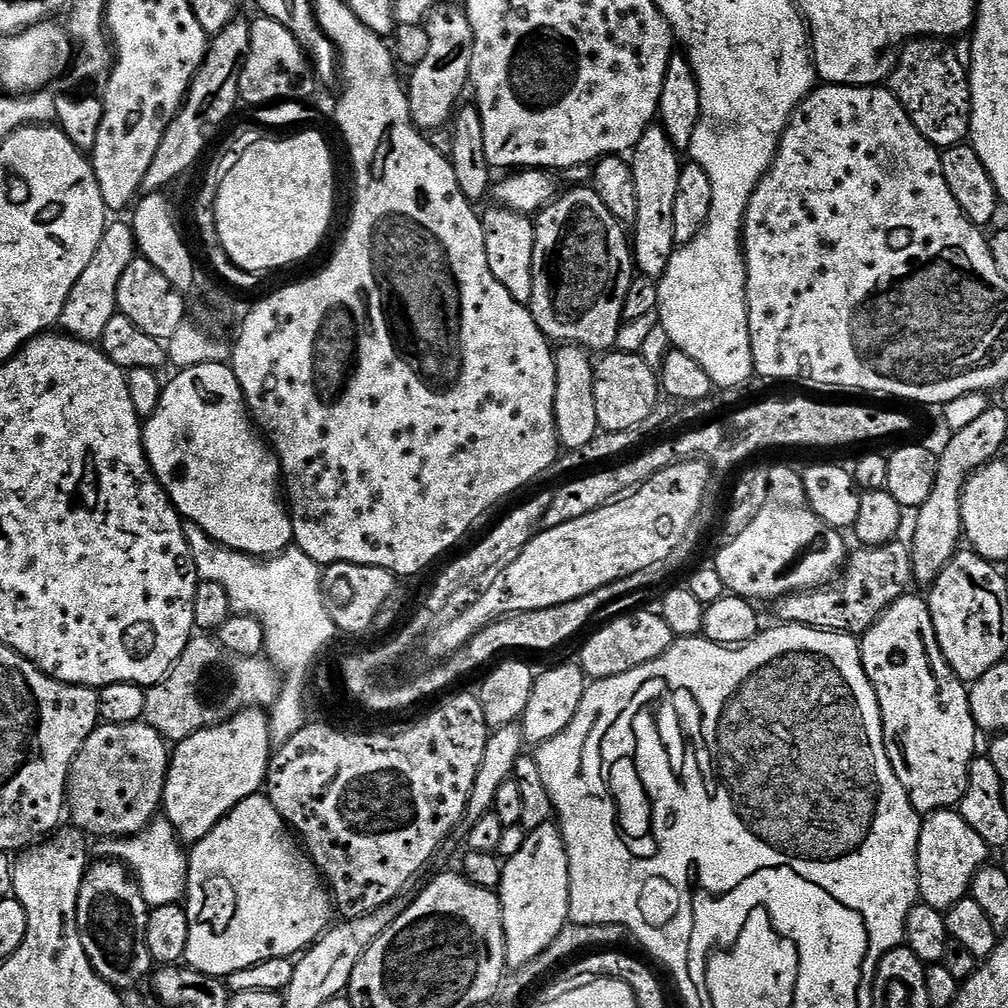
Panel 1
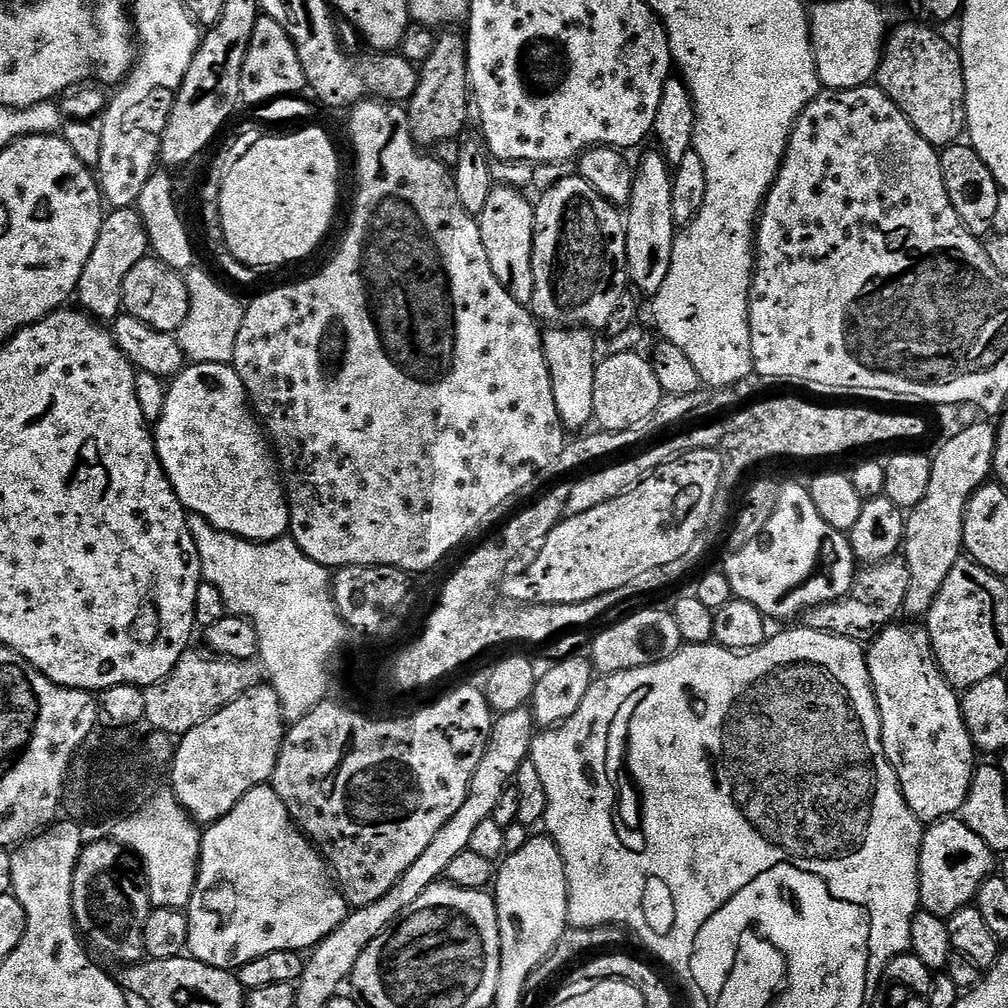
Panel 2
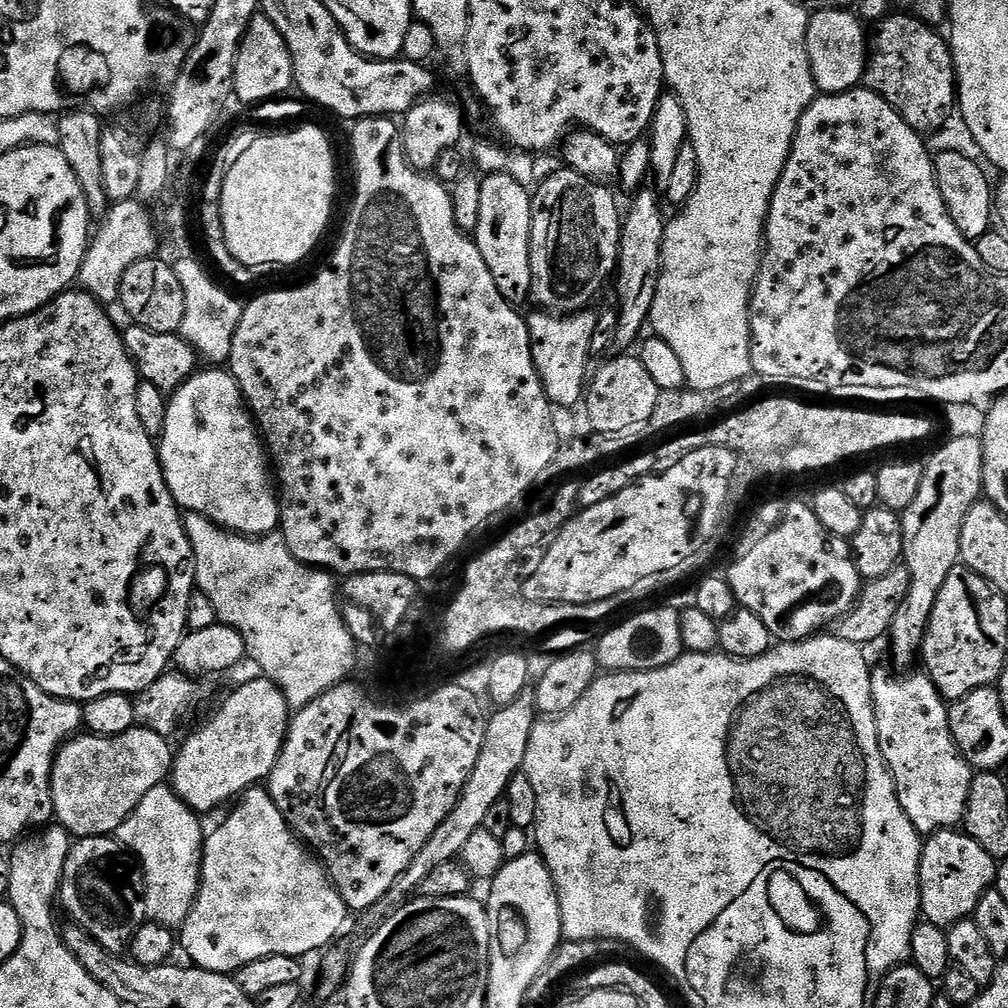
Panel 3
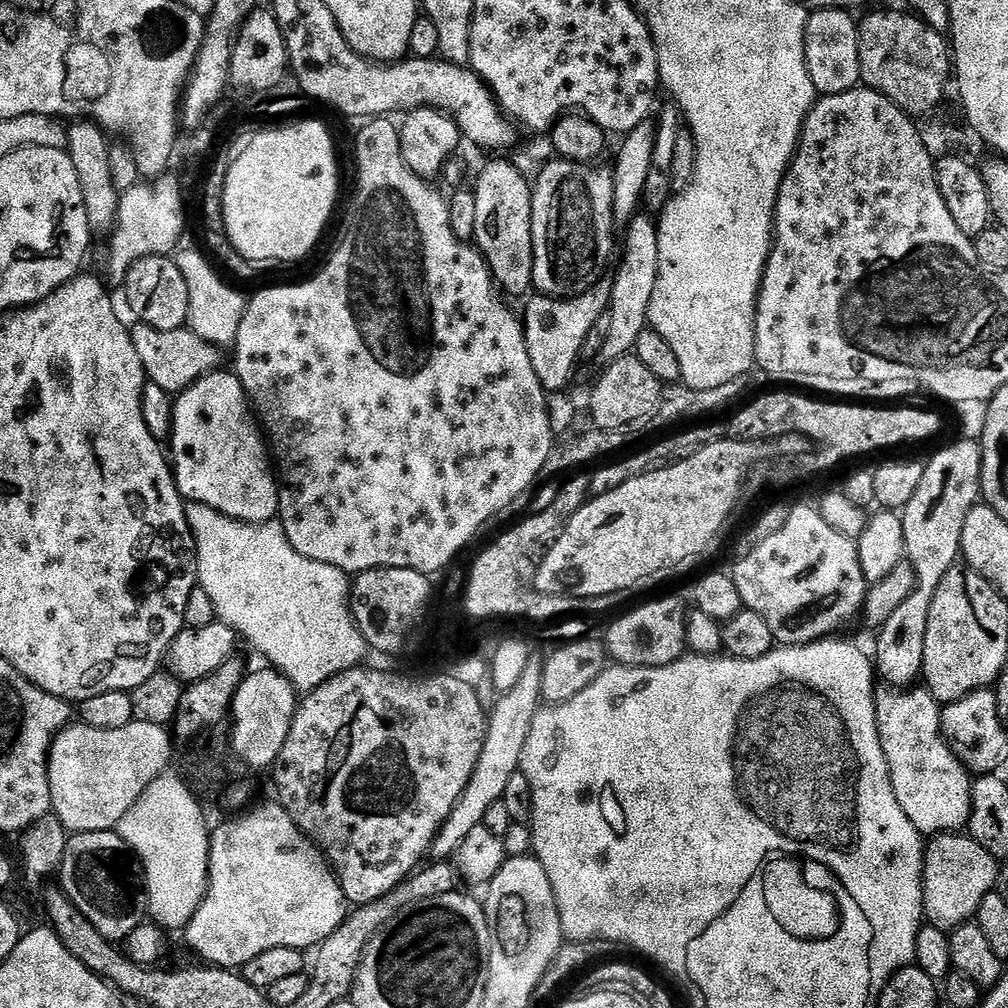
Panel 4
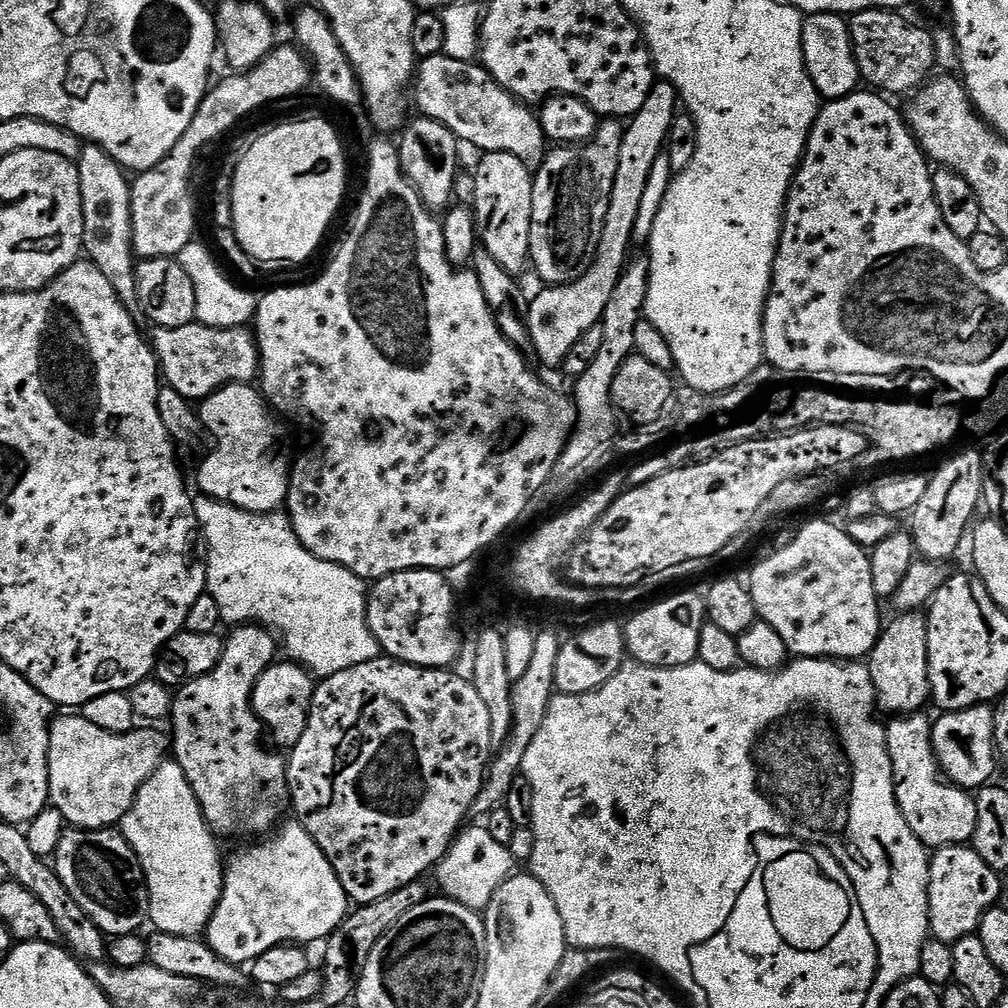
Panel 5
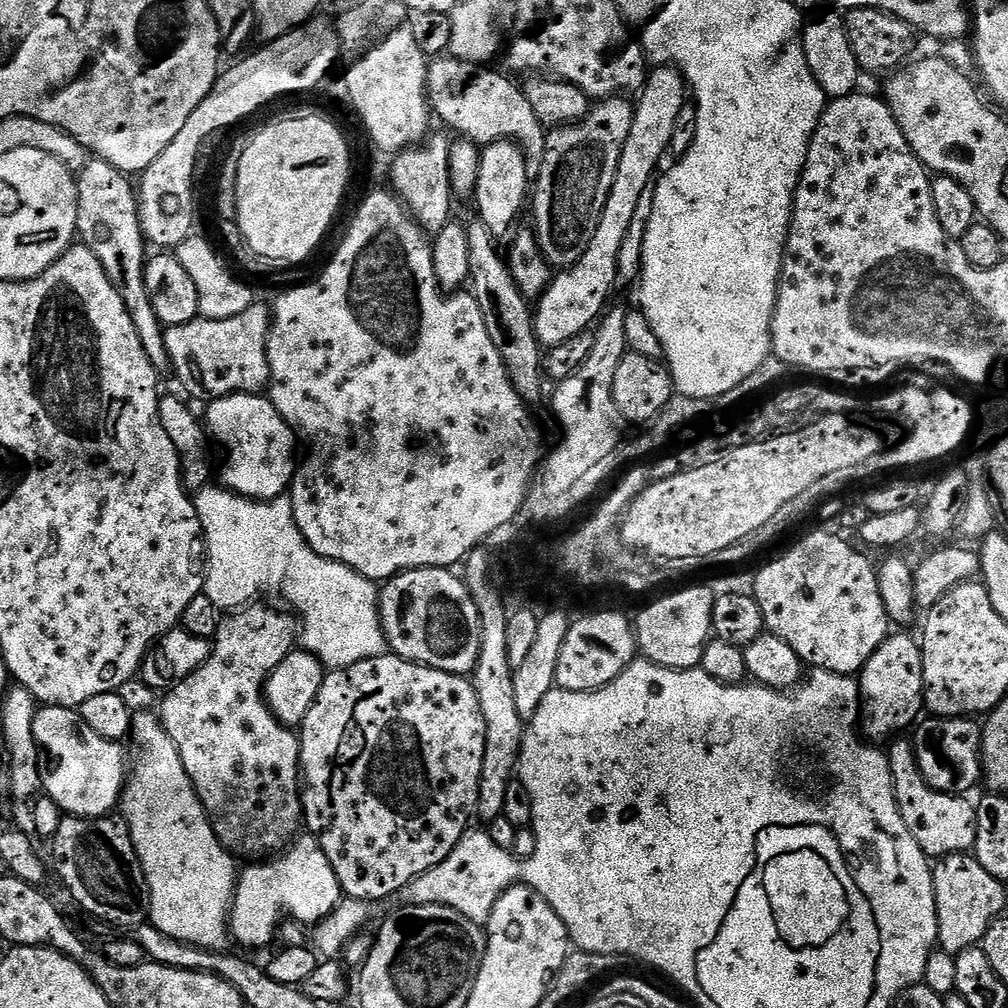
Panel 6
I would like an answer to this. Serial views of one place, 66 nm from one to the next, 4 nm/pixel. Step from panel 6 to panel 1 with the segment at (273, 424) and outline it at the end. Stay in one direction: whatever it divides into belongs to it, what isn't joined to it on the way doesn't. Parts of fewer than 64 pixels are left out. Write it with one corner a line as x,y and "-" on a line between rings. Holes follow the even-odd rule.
224,362
190,366
175,375
163,385
154,414
142,424
144,452
153,474
181,517
197,524
212,540
248,556
277,556
293,543
292,517
282,499
280,461
258,431
238,378

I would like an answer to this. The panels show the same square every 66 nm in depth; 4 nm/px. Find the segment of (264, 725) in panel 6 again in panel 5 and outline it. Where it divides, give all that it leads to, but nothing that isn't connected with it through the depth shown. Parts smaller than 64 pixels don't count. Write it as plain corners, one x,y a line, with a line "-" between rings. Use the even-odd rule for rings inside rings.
236,626
229,632
232,633
224,640
224,656
218,666
214,666
210,674
202,674
202,678
194,678
190,683
175,689
170,717
170,748
174,759
182,766
198,798
204,823
220,838
256,836
259,832
268,831
271,833
281,823
280,815
284,811
287,813
290,808
285,757
271,747
268,749
260,745
262,725
252,708
252,687
277,659
277,637
264,626

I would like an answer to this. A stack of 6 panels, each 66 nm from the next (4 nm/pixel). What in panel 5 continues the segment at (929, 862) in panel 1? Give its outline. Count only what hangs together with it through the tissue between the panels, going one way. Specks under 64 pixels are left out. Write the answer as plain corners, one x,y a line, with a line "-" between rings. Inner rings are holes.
951,844
931,853
928,866
928,924
935,939
954,945
979,929
982,918
991,908
997,907
1002,887
1001,873
996,872
976,853
976,849
963,844

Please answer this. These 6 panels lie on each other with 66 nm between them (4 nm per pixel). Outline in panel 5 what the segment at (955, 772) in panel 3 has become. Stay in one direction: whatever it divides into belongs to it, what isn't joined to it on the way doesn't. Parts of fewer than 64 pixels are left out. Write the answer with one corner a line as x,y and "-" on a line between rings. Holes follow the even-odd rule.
900,714
887,721
888,753
896,787
896,801
906,818
906,826
929,850
948,848
951,844
967,845
972,839
978,810
971,791
958,788
940,771
932,754
932,725
924,714

